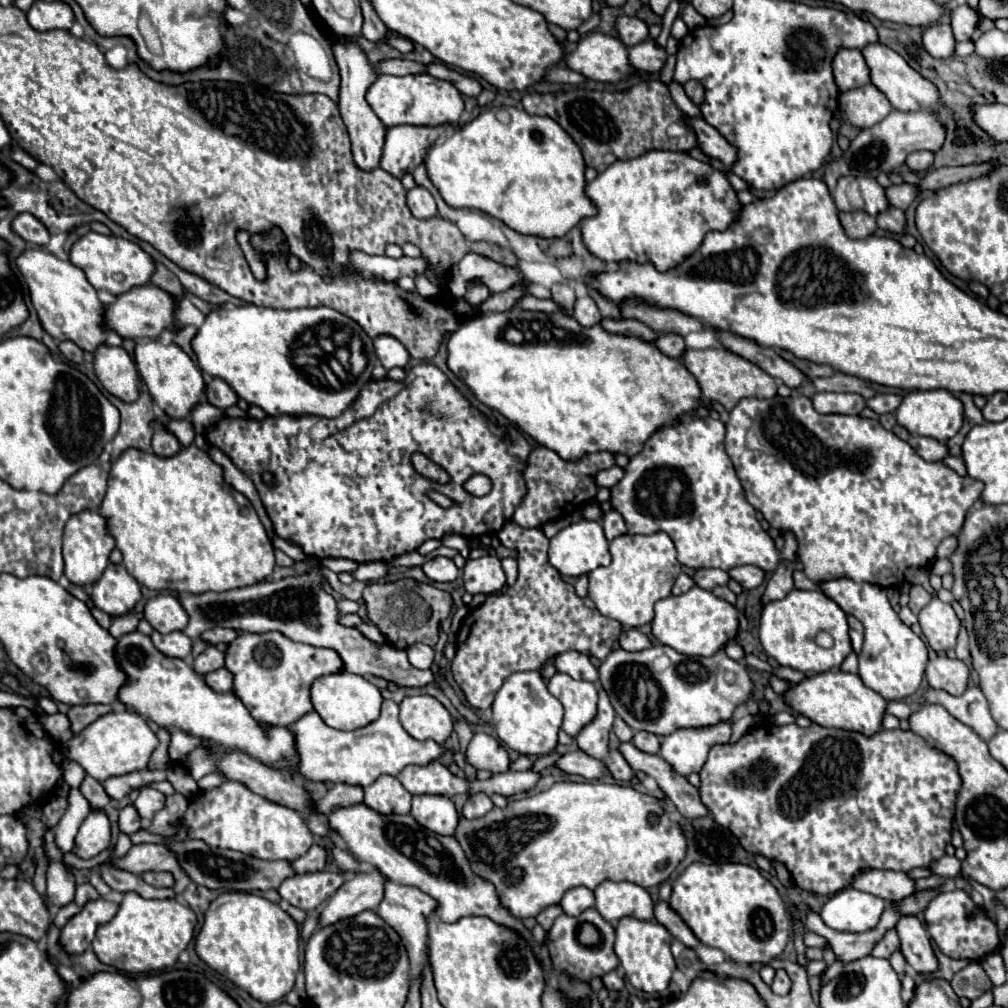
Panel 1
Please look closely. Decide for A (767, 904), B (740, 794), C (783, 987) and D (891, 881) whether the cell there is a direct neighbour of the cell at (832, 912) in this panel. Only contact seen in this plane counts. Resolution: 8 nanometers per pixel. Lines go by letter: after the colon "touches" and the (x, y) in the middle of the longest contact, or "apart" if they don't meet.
A: apart
B: touches (839, 891)
C: apart
D: touches (869, 893)

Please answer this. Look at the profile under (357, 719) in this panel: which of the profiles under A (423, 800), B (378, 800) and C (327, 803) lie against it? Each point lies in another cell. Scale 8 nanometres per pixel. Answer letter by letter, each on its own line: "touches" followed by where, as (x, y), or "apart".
A: apart
B: apart
C: apart

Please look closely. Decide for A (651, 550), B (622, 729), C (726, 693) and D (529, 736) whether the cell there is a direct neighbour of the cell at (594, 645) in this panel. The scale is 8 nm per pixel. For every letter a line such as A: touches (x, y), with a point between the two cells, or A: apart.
A: touches (602, 613)
B: apart
C: touches (607, 654)
D: touches (507, 678)

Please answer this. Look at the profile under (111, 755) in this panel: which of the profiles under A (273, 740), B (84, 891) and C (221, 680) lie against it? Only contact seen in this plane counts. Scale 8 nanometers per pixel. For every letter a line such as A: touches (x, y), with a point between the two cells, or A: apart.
A: touches (133, 711)
B: apart
C: apart

